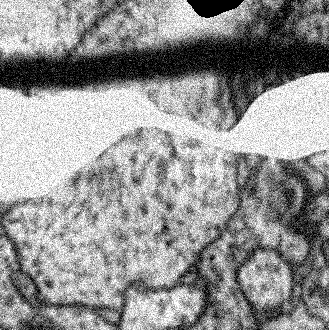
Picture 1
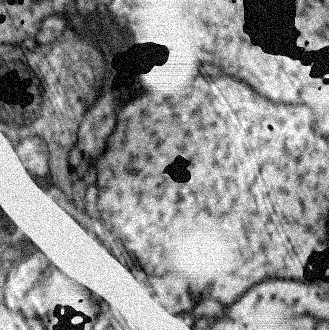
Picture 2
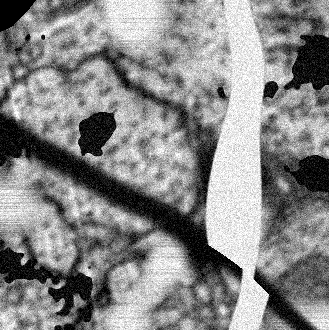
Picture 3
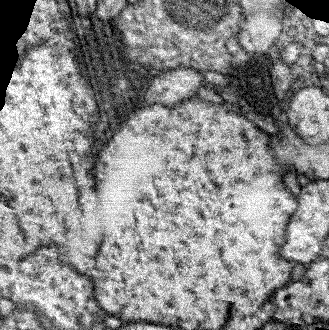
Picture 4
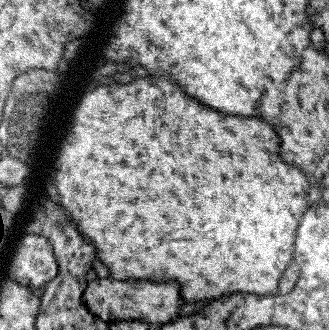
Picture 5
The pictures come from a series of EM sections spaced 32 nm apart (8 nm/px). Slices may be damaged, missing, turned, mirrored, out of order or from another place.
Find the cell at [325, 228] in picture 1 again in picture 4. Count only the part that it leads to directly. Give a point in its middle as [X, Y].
[292, 52]

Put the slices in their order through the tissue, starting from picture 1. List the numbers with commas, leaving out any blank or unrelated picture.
1, 5, 4, 3, 2

